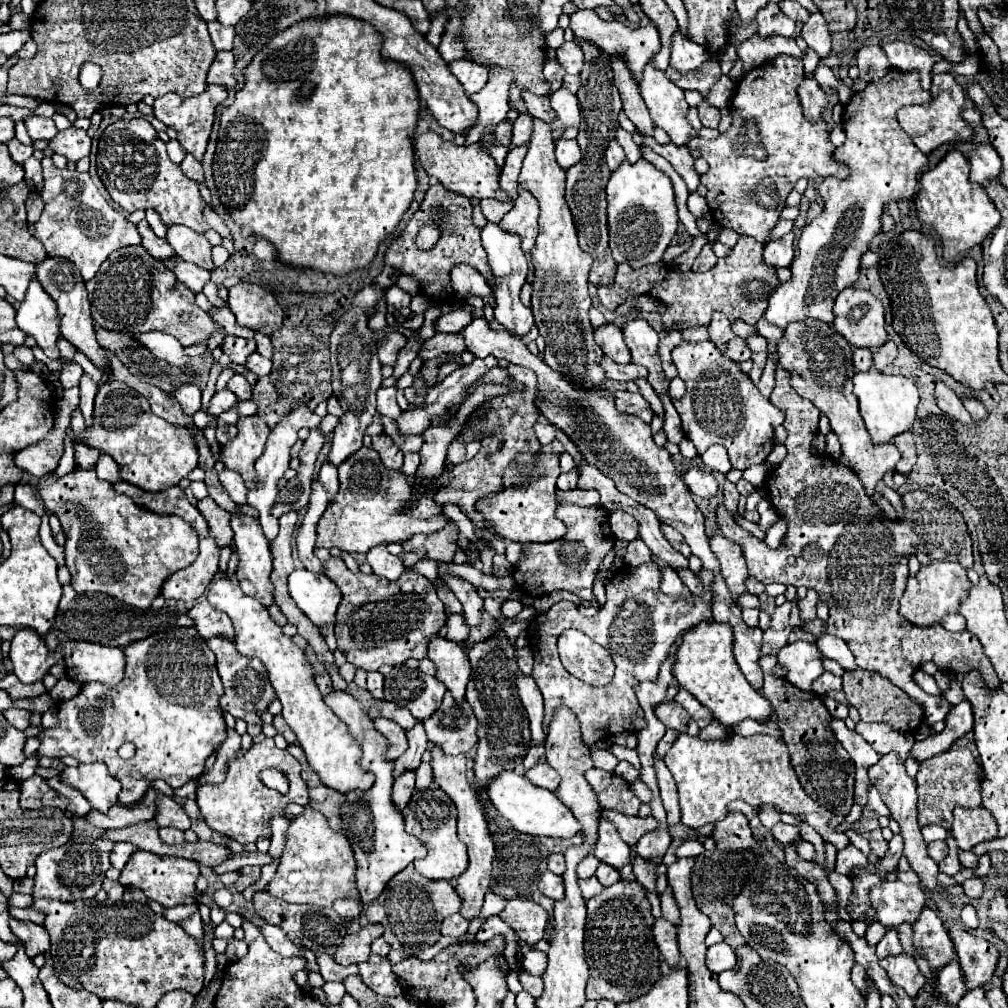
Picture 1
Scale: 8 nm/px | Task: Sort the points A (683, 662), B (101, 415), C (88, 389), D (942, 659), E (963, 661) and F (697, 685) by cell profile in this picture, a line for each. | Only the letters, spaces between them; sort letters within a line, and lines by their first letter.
A F
B
C
D E

